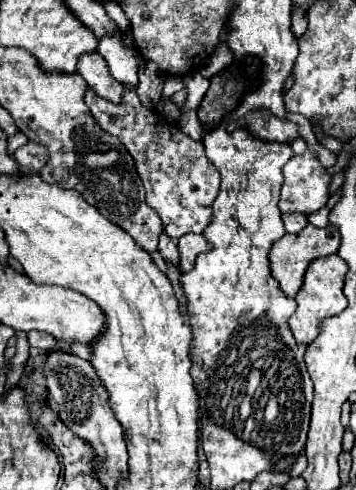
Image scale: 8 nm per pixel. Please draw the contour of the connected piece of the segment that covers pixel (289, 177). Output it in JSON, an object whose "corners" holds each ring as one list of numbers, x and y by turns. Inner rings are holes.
{"corners":[[308,149,302,155,294,155,284,165,284,185,280,191,282,213,310,215,326,207,330,199,330,175]]}

